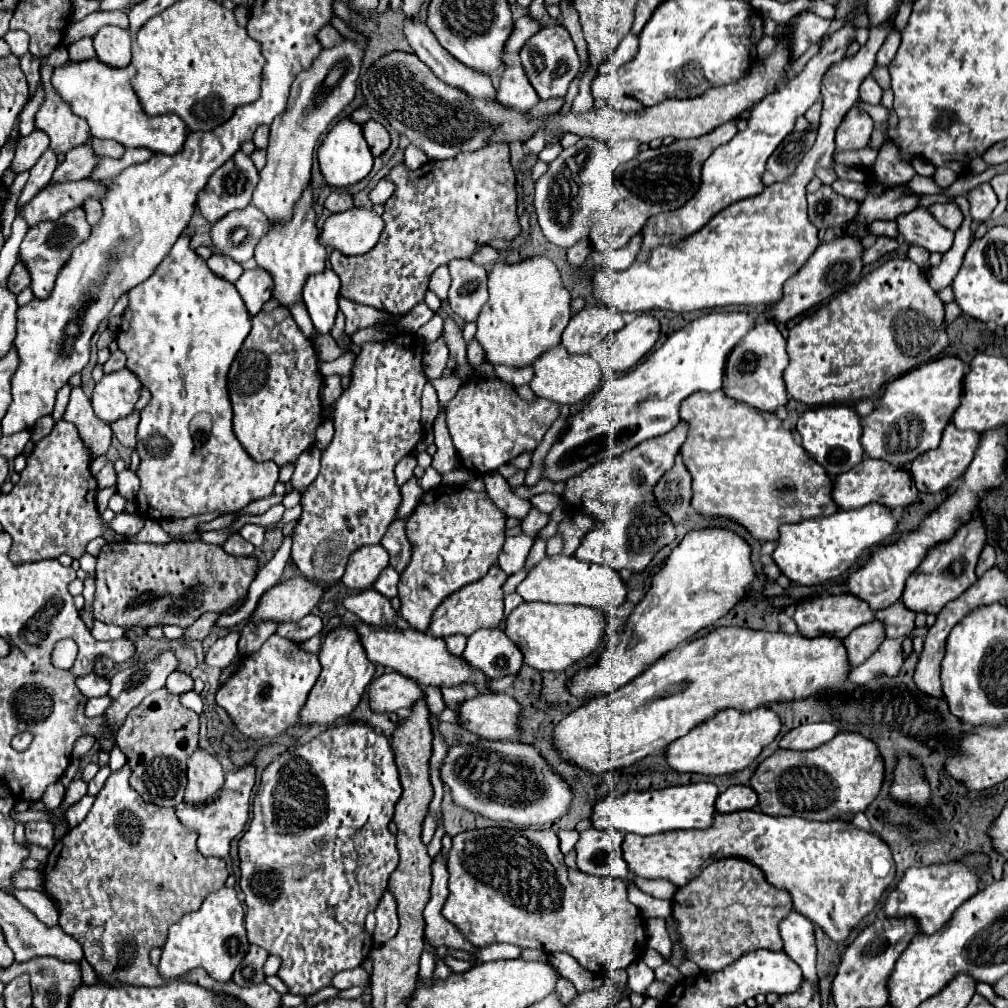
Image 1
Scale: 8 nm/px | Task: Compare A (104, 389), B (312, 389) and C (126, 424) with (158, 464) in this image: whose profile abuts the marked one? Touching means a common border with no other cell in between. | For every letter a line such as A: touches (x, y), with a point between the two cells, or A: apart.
A: touches (135, 374)
B: touches (232, 406)
C: touches (137, 429)

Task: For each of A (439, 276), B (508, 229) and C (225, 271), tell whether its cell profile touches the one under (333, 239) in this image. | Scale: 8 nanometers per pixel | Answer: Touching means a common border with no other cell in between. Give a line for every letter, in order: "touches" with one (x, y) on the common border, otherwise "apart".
A: apart
B: touches (367, 251)
C: apart

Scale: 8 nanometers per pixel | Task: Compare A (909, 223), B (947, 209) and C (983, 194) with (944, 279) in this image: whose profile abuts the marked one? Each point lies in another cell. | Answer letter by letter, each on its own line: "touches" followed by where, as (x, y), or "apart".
A: touches (951, 245)
B: touches (961, 213)
C: touches (970, 207)

